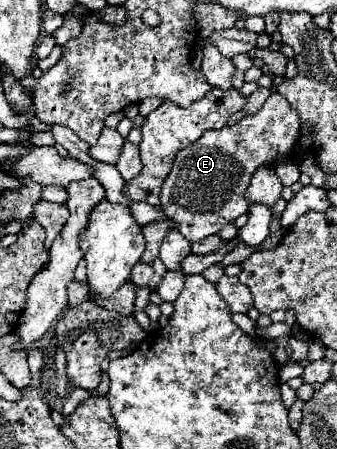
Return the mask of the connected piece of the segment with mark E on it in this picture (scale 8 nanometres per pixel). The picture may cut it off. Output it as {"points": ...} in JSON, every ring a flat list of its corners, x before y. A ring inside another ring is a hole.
{"points":[[274,92,266,104,262,106,260,112,242,118,234,126,224,126,222,130,208,130,204,132,194,144,184,148,182,152,176,154,174,166,162,186,162,210,168,218,172,218,180,232,186,236,188,242,198,242,204,240,210,234,218,234,224,224,234,222,240,214,248,212,248,200,244,198,244,192,250,184,250,178,254,170,258,170,264,164,278,164,278,162,290,162,296,160,294,154,294,144,298,140,298,130,300,130,300,118,298,114,290,108,288,100,282,98,282,94]]}

